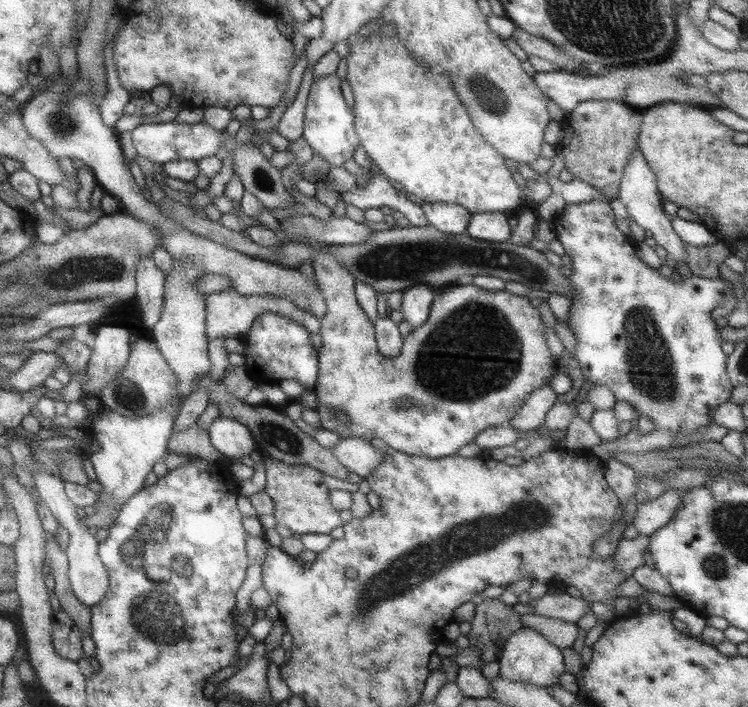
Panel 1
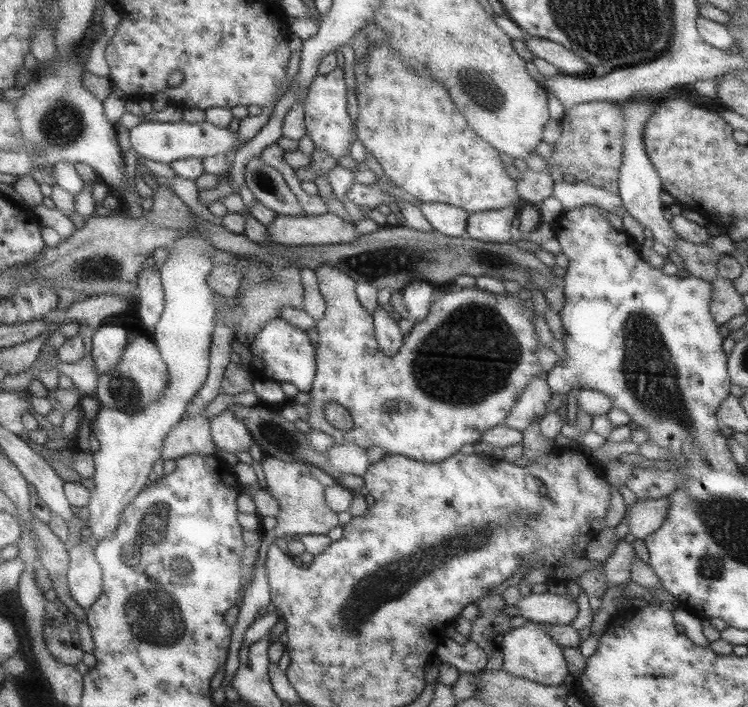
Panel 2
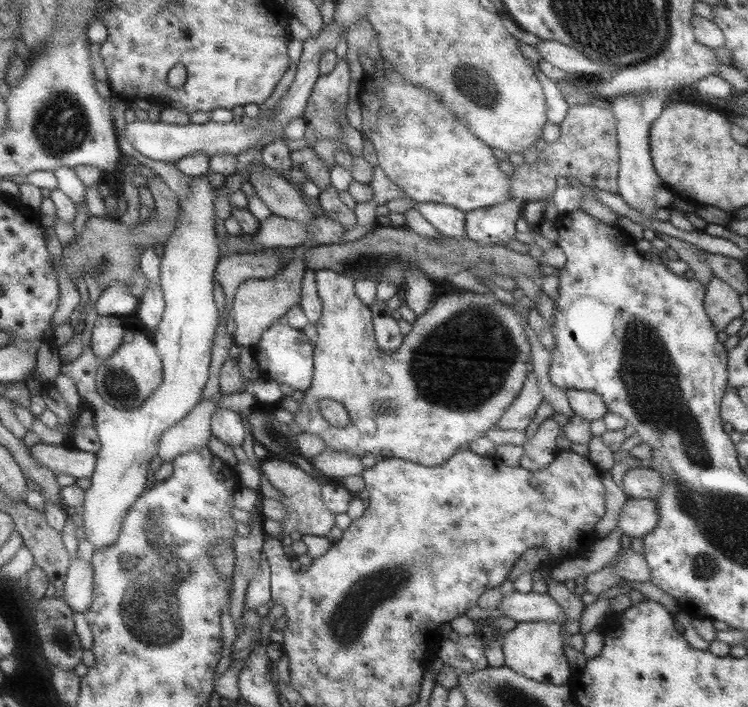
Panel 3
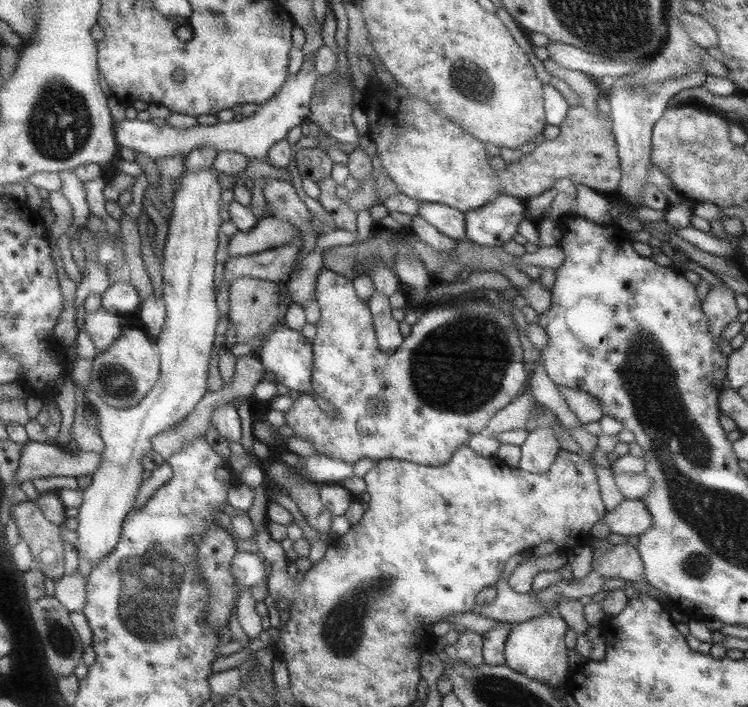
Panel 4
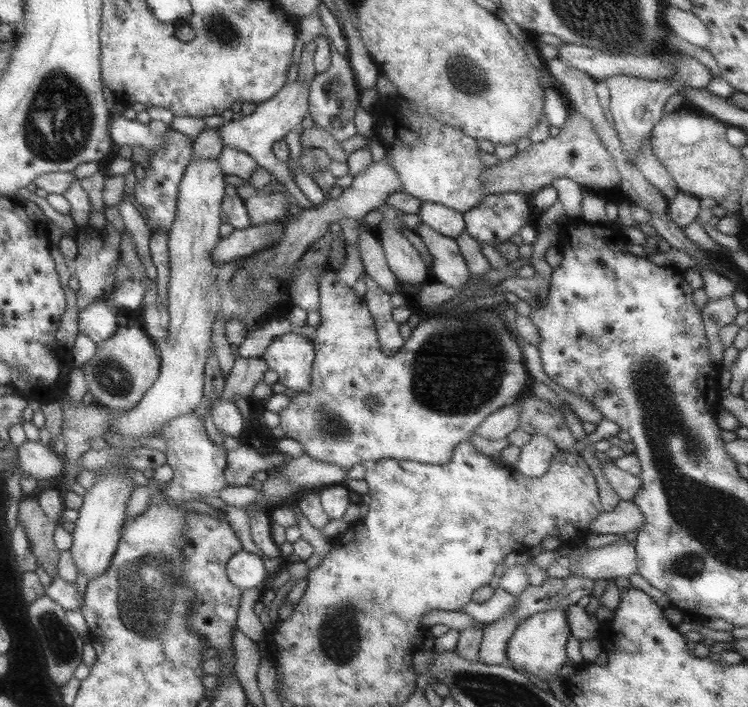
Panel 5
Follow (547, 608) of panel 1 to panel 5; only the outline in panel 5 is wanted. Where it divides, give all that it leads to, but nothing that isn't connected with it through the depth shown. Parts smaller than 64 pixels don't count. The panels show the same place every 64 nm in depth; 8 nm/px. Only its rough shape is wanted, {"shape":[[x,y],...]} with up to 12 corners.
{"shape":[[491,581],[486,603],[470,601],[462,613],[488,625],[514,611],[516,596]]}

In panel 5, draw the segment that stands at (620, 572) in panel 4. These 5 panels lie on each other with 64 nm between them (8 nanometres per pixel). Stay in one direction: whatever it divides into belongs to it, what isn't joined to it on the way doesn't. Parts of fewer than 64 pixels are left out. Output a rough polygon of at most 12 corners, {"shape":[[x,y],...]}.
{"shape":[[634,544],[590,549],[578,575],[594,580],[629,579],[638,573]]}

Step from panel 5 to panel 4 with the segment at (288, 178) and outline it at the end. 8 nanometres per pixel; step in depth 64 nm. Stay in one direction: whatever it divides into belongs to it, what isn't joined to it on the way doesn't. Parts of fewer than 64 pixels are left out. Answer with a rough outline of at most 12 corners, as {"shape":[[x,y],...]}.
{"shape":[[314,52],[253,117],[174,128],[115,123],[120,148],[154,161],[202,146],[268,163],[310,115]]}

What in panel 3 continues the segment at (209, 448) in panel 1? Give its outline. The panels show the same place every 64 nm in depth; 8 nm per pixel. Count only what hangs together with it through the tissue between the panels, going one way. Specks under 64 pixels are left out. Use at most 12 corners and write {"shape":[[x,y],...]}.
{"shape":[[226,393],[204,399],[158,443],[163,461],[208,448]]}

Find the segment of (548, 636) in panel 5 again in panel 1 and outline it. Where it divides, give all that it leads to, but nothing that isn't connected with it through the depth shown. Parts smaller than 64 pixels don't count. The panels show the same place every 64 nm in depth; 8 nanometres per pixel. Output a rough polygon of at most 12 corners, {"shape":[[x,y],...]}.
{"shape":[[529,627],[506,640],[499,676],[549,687],[561,648]]}

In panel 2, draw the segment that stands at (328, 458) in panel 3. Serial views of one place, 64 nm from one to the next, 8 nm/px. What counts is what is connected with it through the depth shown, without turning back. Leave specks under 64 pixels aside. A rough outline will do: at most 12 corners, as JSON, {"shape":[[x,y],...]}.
{"shape":[[354,443],[327,451],[338,472],[364,476],[369,450]]}

